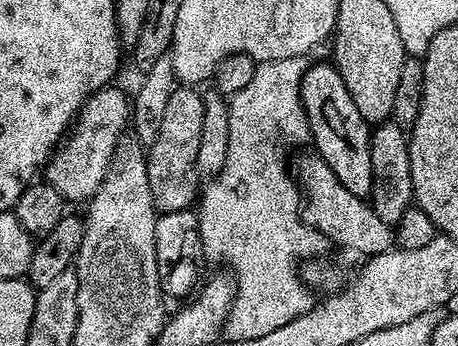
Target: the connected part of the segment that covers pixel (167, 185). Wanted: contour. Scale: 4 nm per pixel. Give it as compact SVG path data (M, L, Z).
M176 85L173 96L169 96L165 107L161 132L157 132L157 140L153 140L153 144L146 151L149 192L153 192L156 211L168 214L189 210L196 205L201 193L201 175L197 172L197 148L201 148L201 120L205 120L203 94L194 86Z

